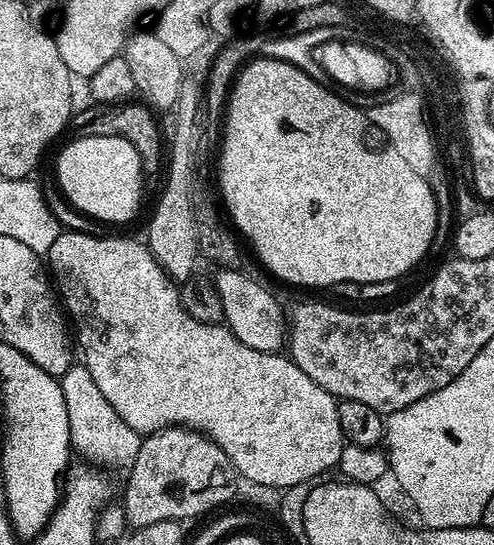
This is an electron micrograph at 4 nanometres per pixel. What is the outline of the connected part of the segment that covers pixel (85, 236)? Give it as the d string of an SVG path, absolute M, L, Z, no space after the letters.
M64 230L61 231L60 237L54 242L54 246L50 246L50 250L46 254L46 264L50 269L51 279L58 289L59 299L74 325L75 343L78 345L79 351L80 348L84 351L82 364L88 368L91 377L102 390L102 395L106 397L107 402L110 402L113 406L115 413L134 431L147 434L161 432L164 428L182 427L202 432L224 451L226 458L230 458L230 462L236 467L237 473L243 479L279 490L296 488L299 484L304 483L304 485L307 485L309 482L323 477L320 476L323 472L328 472L331 468L333 471L339 465L340 455L346 441L342 434L342 426L338 422L338 410L336 409L338 401L336 397L326 390L322 390L322 386L318 386L318 382L314 382L314 378L302 374L302 370L298 370L296 363L287 355L280 352L250 350L250 346L238 342L238 338L234 338L234 334L223 323L207 324L192 318L180 301L180 289L177 281L165 272L147 243L140 241L139 244L138 241L127 240L124 236L91 236L88 232L68 232L68 230Z

